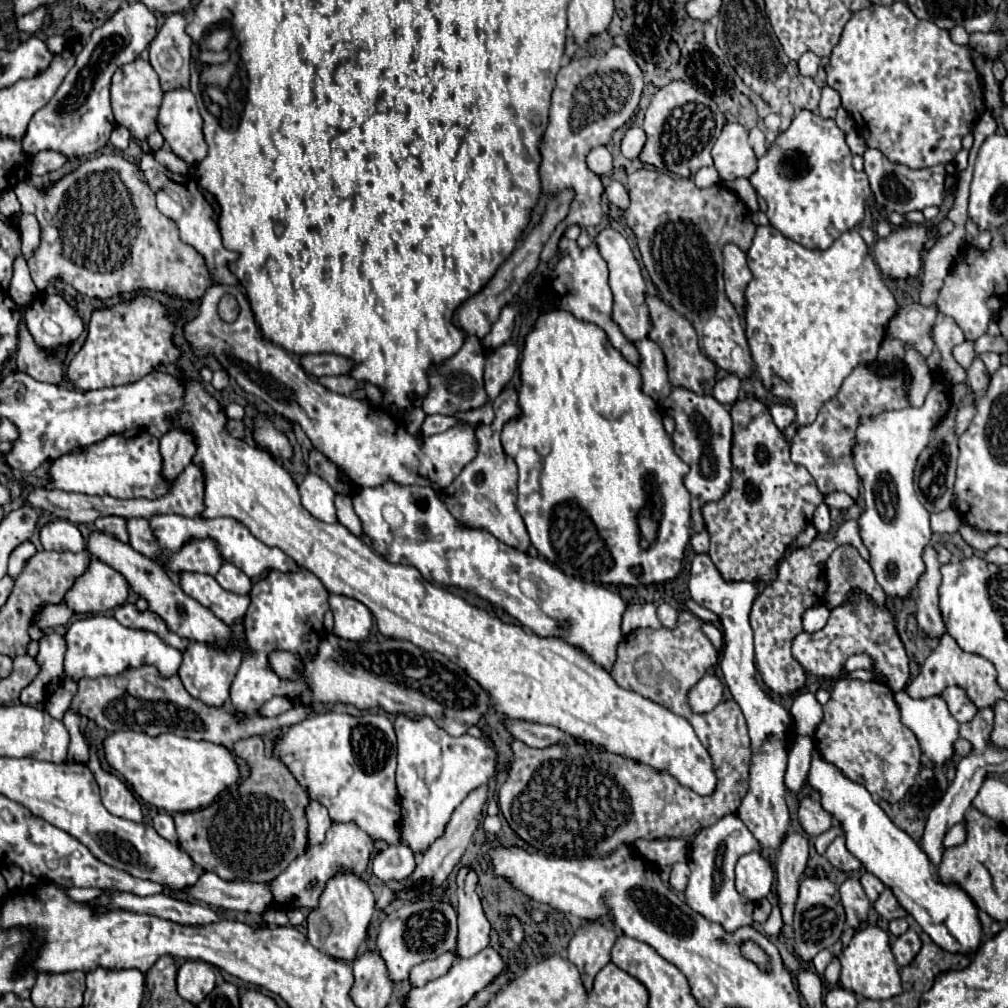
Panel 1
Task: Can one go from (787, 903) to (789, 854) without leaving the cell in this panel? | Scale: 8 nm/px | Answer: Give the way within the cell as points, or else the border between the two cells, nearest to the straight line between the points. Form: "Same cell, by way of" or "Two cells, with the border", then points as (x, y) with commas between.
Same cell, by way of (783, 879)

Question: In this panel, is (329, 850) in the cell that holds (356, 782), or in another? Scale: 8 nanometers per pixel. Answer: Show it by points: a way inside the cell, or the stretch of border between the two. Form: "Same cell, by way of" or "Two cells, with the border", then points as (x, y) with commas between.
Two cells, with the border (333, 822), (357, 823), (364, 831), (366, 831), (366, 833), (368, 833), (368, 835), (370, 835), (370, 837), (373, 837), (375, 841)

